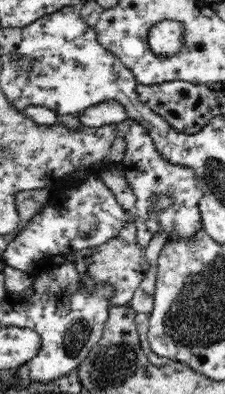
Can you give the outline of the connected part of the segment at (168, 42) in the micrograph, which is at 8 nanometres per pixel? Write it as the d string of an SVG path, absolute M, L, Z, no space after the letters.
M175 20L156 23L148 33L149 47L158 57L169 58L183 49L183 24Z

